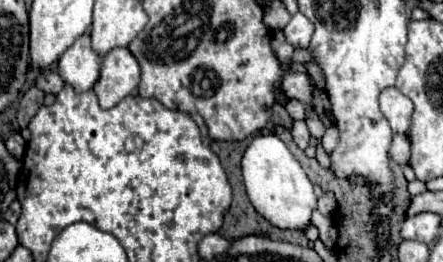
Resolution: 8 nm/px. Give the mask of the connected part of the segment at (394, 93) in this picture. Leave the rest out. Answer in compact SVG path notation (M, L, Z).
M386 87L380 93L378 101L380 101L380 111L388 119L392 131L406 135L410 127L410 115L414 109L410 99L406 99L406 95L402 95L396 87Z

